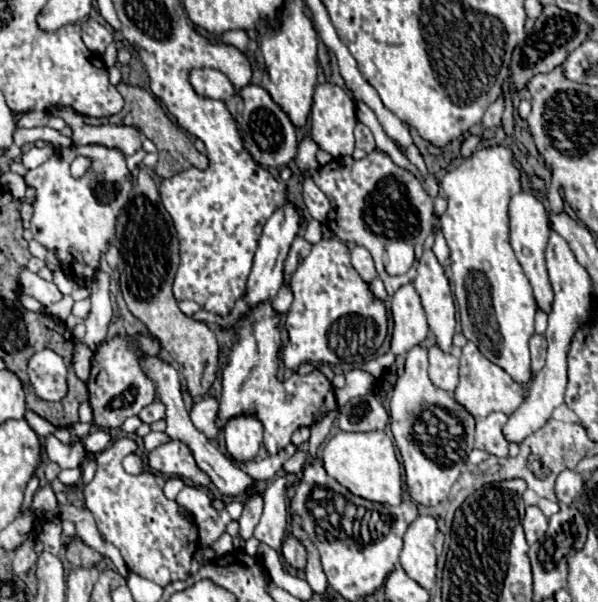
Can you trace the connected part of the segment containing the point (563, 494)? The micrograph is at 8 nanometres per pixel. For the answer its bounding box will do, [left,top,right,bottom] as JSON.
[554,469,582,505]

